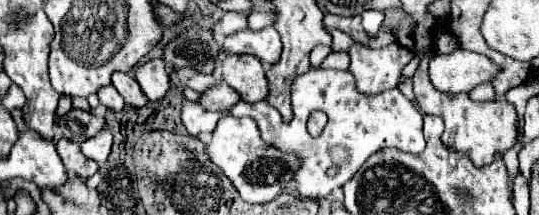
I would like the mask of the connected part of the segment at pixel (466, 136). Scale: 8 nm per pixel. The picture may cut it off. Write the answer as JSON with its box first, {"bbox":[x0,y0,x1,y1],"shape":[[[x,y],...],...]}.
{"bbox":[413,57,519,167],"shape":[[[423,57],[419,69],[413,75],[413,91],[417,105],[423,115],[437,115],[445,123],[445,133],[443,133],[443,143],[449,149],[461,151],[469,155],[469,159],[477,165],[483,167],[493,161],[497,153],[505,153],[509,147],[515,145],[519,133],[517,133],[517,113],[511,103],[505,99],[495,99],[493,103],[473,103],[466,93],[447,94],[435,91],[429,75],[427,75],[427,63],[431,57]]]}

